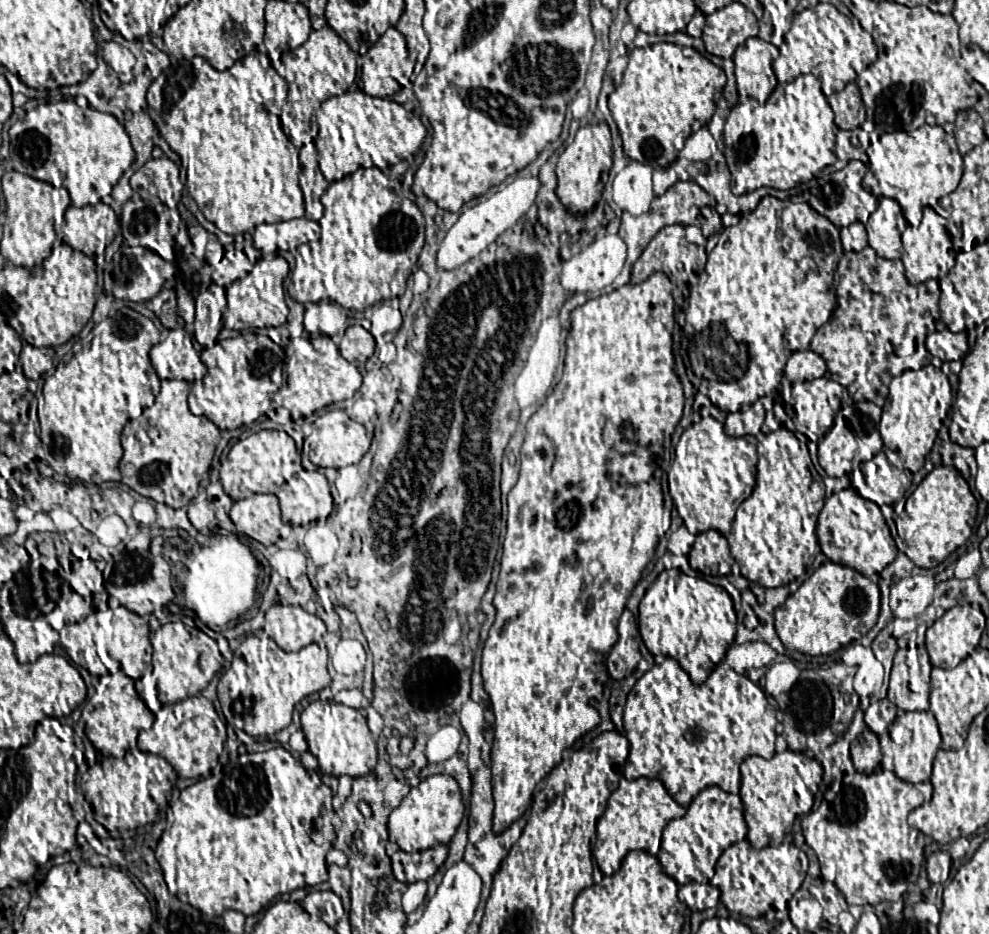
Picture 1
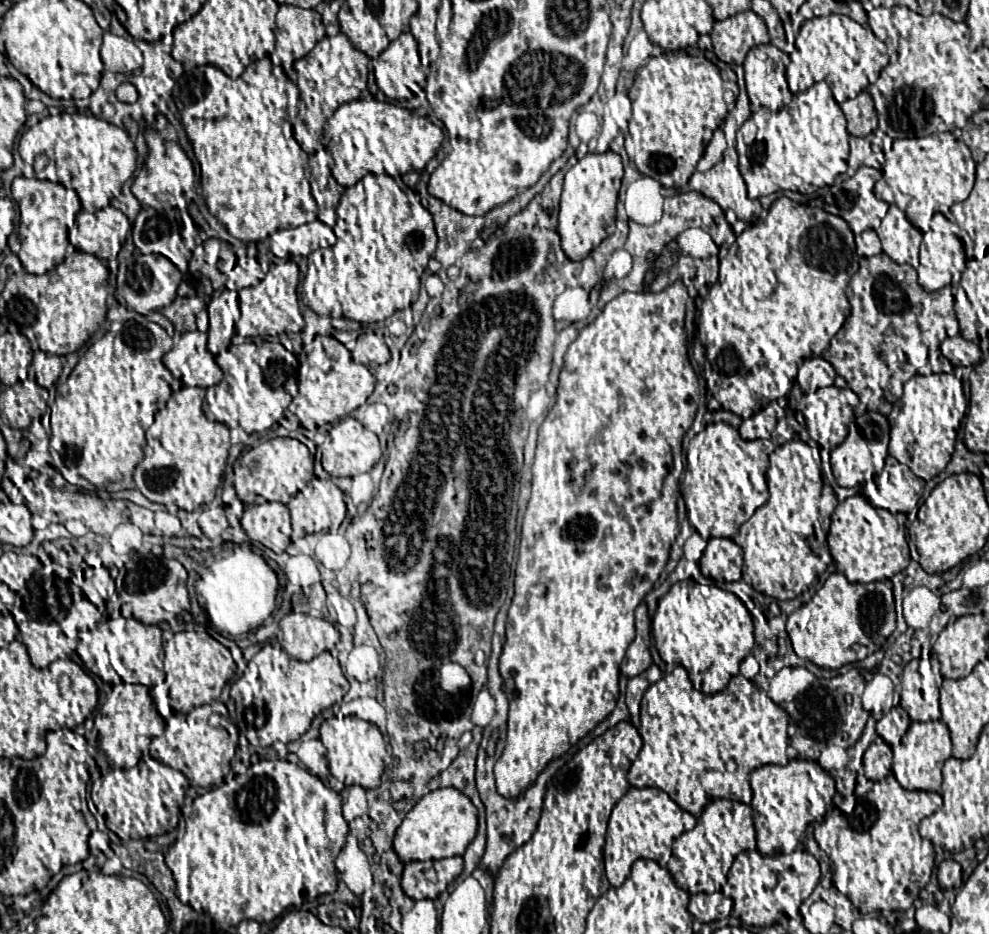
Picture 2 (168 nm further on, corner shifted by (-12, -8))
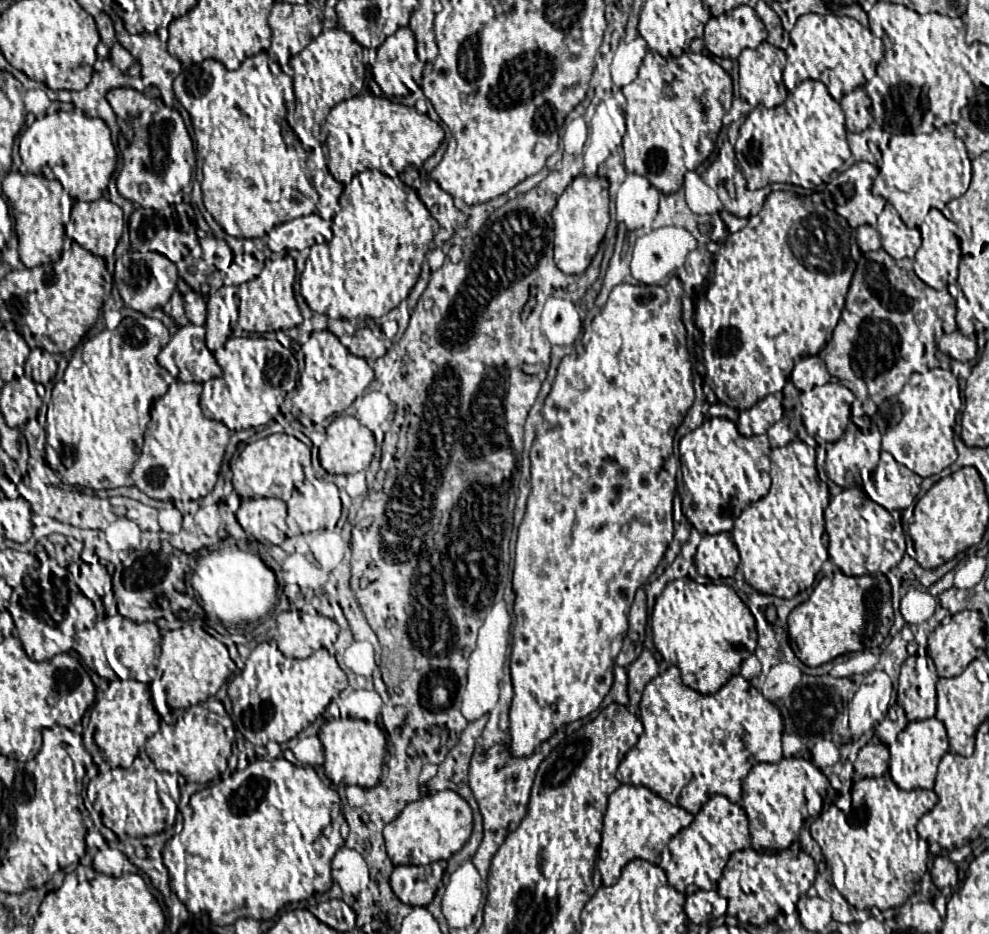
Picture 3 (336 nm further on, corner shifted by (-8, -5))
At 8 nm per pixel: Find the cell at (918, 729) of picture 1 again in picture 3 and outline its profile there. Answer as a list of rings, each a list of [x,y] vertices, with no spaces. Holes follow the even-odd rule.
[[[936,717],[924,721],[908,721],[906,729],[898,734],[897,740],[886,746],[890,752],[889,773],[900,789],[912,791],[934,787],[938,763],[948,753],[948,737],[945,727],[942,727],[942,721],[938,721]]]

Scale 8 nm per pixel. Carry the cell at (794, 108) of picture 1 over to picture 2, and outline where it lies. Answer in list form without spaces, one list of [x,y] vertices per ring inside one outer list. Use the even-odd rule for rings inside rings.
[[[796,41],[790,59],[786,78],[791,92],[796,94],[792,102],[778,112],[760,108],[738,130],[740,174],[748,186],[748,198],[760,198],[780,190],[812,194],[822,186],[832,186],[834,178],[846,172],[850,137],[846,118],[834,100],[830,86],[812,78],[808,64],[796,48]]]

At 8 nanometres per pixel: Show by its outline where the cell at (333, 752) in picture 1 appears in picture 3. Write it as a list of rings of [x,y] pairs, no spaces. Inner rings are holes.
[[[334,719],[322,725],[318,737],[324,745],[324,771],[334,785],[342,783],[370,789],[378,783],[386,753],[386,735],[376,723],[362,723],[360,719]]]

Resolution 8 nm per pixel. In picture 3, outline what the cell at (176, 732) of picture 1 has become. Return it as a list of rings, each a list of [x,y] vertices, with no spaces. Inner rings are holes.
[[[210,697],[207,702],[162,717],[160,731],[146,743],[146,753],[154,759],[158,771],[180,773],[188,783],[206,785],[218,781],[227,769],[235,736],[235,726],[223,704]]]

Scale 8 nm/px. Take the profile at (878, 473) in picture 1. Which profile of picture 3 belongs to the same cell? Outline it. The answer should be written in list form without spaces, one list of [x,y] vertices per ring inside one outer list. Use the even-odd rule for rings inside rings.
[[[886,451],[881,452],[876,469],[862,488],[872,501],[889,512],[913,505],[920,491],[916,474],[899,464]]]

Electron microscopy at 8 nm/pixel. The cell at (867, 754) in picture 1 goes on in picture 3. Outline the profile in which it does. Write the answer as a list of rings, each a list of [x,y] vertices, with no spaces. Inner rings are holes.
[[[871,740],[859,750],[853,767],[854,771],[864,778],[878,778],[888,771],[889,761],[888,747]]]

